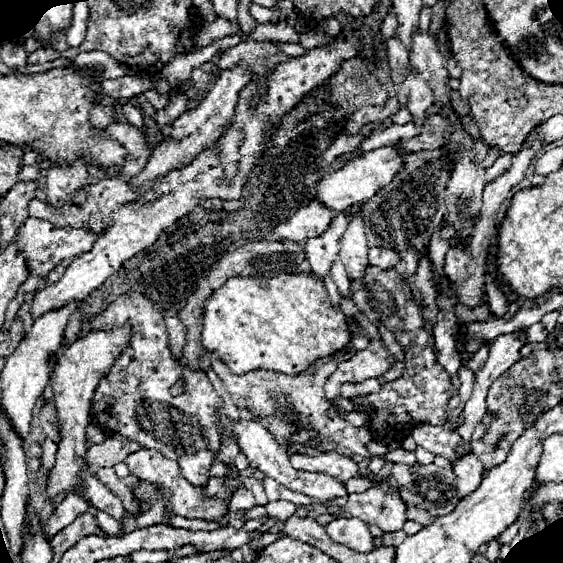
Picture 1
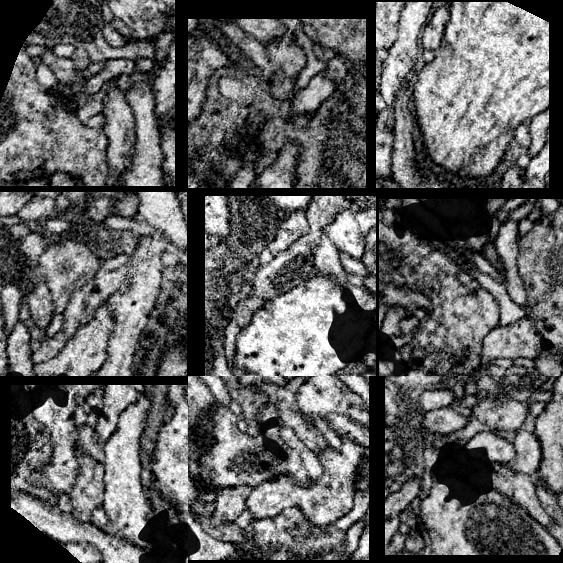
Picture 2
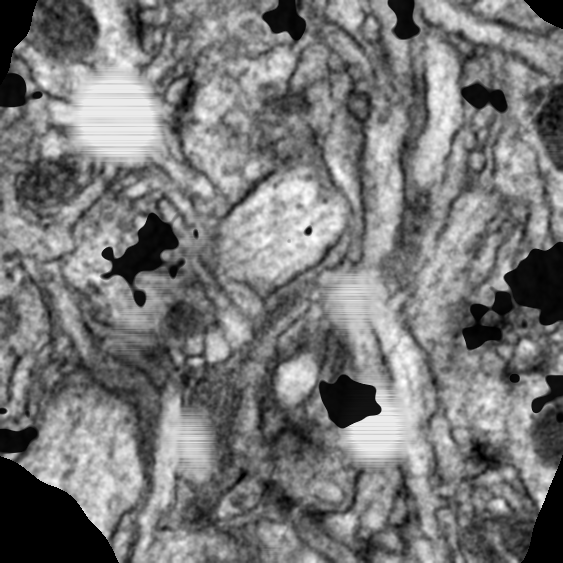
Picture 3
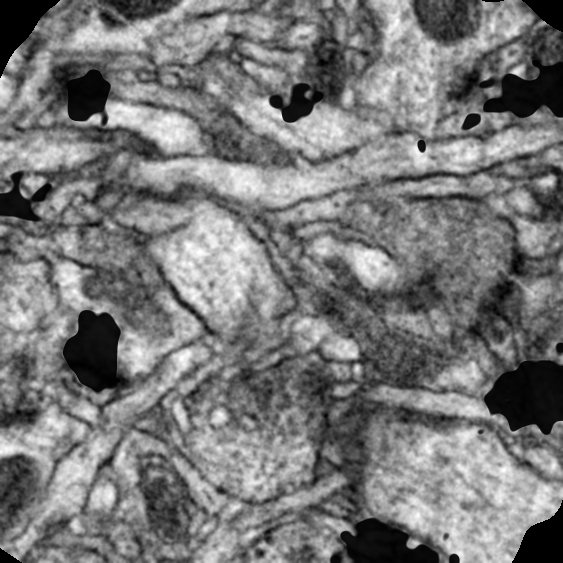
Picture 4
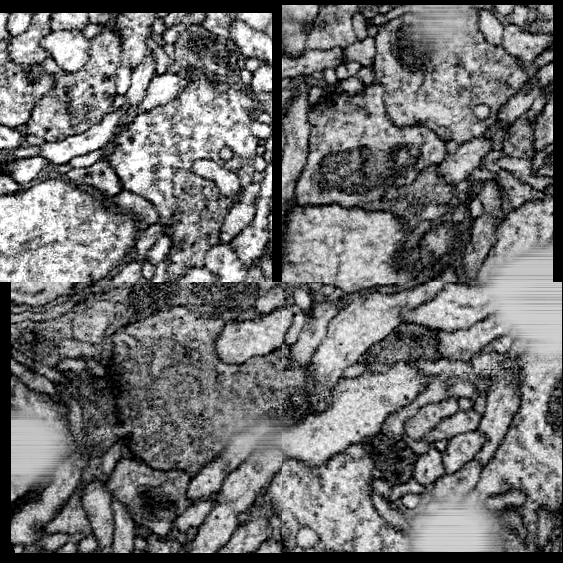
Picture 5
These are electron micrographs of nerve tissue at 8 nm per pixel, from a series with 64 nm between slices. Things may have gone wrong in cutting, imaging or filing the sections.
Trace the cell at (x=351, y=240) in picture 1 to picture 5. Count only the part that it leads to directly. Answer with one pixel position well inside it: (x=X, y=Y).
(x=223, y=258)

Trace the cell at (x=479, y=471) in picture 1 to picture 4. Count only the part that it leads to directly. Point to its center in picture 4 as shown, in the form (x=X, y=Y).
(x=176, y=551)

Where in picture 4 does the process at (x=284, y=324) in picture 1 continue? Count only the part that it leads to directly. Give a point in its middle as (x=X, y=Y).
(x=218, y=269)

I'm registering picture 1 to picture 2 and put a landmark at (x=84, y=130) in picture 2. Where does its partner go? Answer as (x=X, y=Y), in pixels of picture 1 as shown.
(x=206, y=57)

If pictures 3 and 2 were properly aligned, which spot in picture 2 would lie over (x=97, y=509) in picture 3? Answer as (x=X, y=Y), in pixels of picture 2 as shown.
(x=459, y=63)

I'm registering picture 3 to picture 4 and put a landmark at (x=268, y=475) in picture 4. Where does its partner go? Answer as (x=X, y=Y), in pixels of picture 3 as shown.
(x=87, y=276)

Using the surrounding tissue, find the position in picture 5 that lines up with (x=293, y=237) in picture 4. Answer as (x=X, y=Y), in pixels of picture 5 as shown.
(x=302, y=310)

